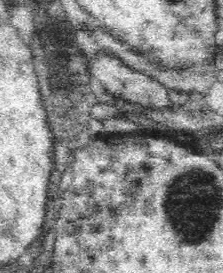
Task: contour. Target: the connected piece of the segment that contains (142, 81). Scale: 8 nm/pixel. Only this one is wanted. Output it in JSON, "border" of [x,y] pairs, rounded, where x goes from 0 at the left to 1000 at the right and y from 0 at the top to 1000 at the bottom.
{"border":[[[377,165],[377,198],[390,212],[390,260],[404,275],[439,289],[471,326],[471,337],[516,359],[516,366],[552,366],[587,388],[614,388],[632,403],[753,403],[771,388],[771,366],[753,352],[753,326],[744,326],[717,300],[691,286],[655,278],[655,271],[614,264],[578,242],[556,242],[547,220],[493,194],[462,190],[404,190],[395,168]]]}

